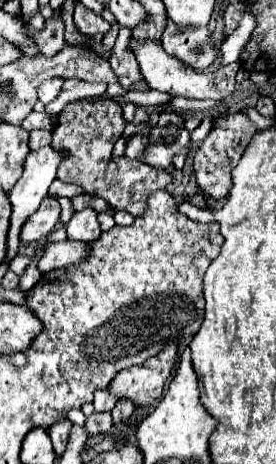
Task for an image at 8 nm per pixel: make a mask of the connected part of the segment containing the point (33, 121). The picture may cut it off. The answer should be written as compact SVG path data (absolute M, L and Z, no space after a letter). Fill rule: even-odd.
M32 112L32 114L28 114L28 118L24 118L22 128L28 130L28 132L30 132L30 130L36 130L36 128L52 130L52 128L56 126L56 122L58 122L58 116L50 118L50 116L46 116L44 112Z

